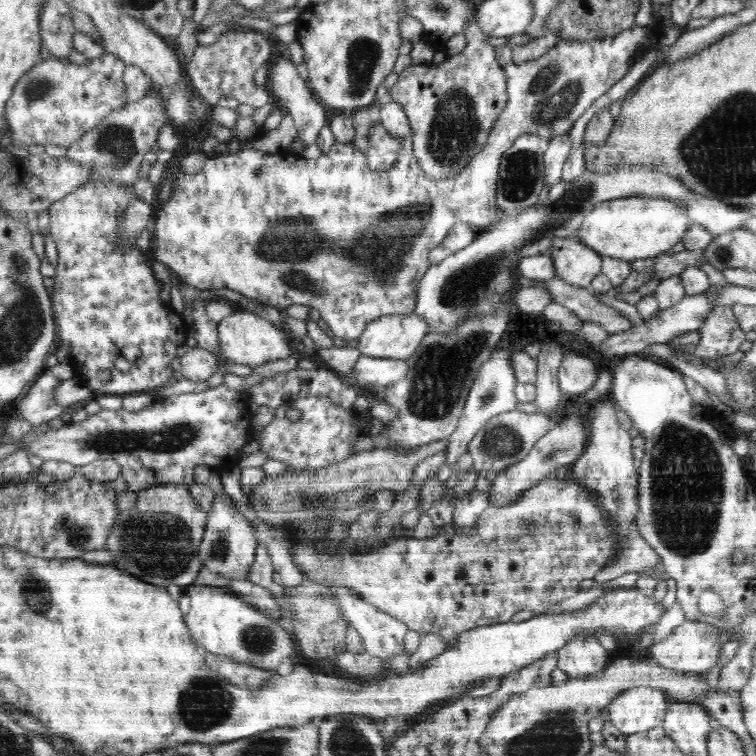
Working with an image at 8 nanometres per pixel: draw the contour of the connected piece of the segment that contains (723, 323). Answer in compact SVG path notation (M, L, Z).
M718 305L704 320L704 326L698 330L701 339L696 345L697 357L717 359L740 350L746 340L746 333L738 324L732 306Z

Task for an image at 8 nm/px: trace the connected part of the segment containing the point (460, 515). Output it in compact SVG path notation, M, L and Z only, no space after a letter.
M473 489L465 495L457 496L453 504L453 523L461 530L459 534L465 534L466 530L470 530L488 505L488 492Z

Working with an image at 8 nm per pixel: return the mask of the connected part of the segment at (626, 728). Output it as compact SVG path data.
M650 686L623 691L607 708L609 721L622 735L660 727L670 704L666 693Z

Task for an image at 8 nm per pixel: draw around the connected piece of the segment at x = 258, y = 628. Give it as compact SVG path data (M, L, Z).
M193 584L180 589L180 592L183 593L178 600L178 607L184 615L190 638L204 652L225 655L234 662L246 663L271 672L292 654L295 645L292 633L287 633L278 620L266 616L236 594L232 596L220 592L220 588L216 590Z

